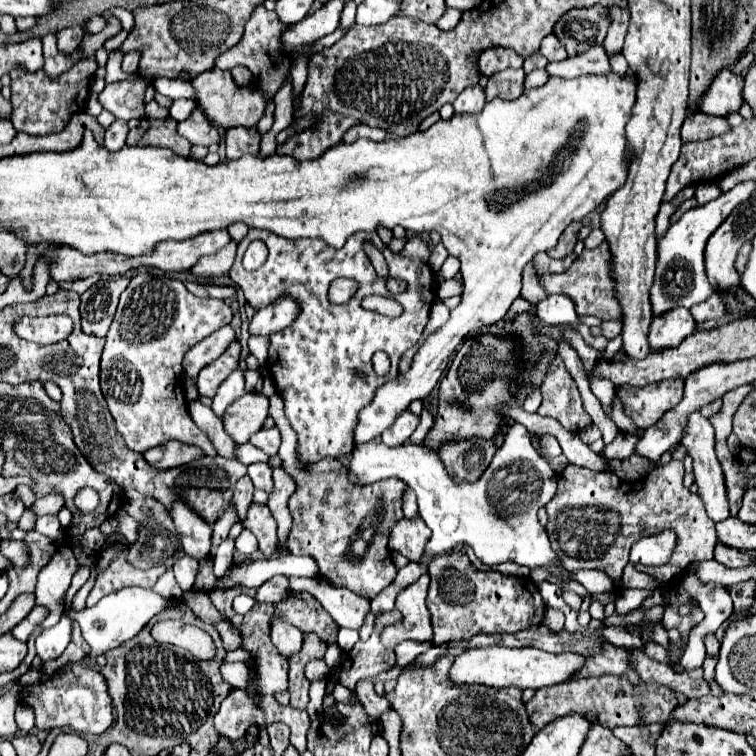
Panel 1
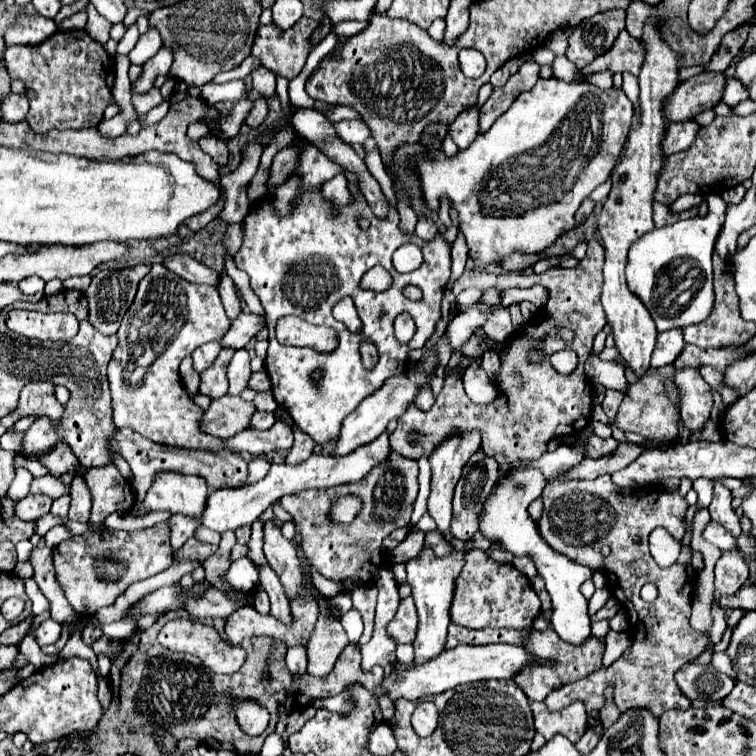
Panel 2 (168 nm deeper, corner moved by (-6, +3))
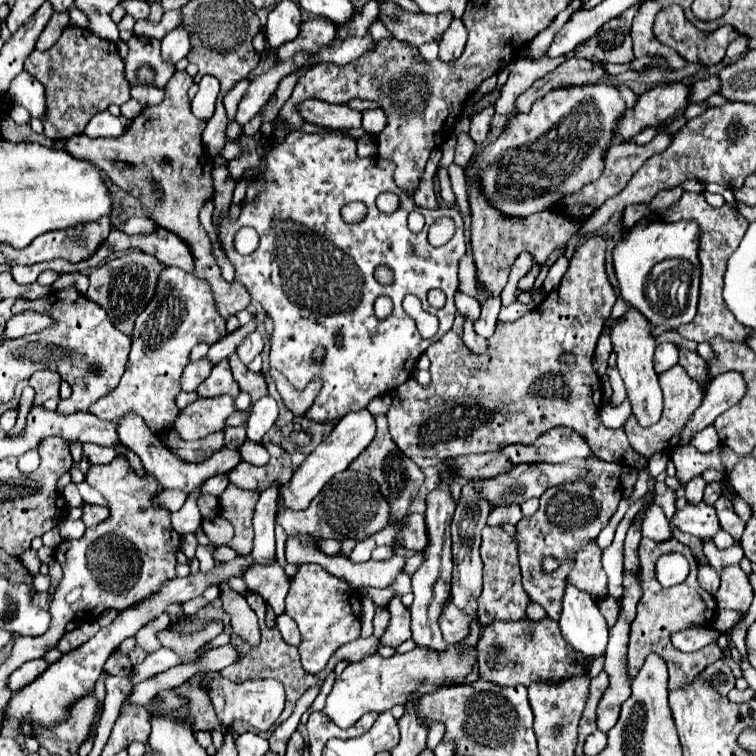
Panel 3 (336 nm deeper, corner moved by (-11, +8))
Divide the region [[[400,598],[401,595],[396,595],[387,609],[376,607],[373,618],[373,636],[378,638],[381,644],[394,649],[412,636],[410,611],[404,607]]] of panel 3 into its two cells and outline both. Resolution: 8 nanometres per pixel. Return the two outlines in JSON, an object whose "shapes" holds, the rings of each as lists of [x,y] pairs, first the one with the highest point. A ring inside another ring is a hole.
{"shapes":[[[[396,595],[389,606],[387,613],[391,616],[391,620],[387,630],[385,630],[382,638],[379,640],[381,644],[397,648],[402,642],[411,639],[411,615],[409,608],[404,607],[400,600],[401,595]]],[[[379,607],[375,608],[376,614],[374,616],[374,637],[378,638],[380,640],[382,638],[382,635],[384,634],[385,630],[387,630],[391,616],[389,616],[389,613],[387,613],[387,609],[380,609]]]]}

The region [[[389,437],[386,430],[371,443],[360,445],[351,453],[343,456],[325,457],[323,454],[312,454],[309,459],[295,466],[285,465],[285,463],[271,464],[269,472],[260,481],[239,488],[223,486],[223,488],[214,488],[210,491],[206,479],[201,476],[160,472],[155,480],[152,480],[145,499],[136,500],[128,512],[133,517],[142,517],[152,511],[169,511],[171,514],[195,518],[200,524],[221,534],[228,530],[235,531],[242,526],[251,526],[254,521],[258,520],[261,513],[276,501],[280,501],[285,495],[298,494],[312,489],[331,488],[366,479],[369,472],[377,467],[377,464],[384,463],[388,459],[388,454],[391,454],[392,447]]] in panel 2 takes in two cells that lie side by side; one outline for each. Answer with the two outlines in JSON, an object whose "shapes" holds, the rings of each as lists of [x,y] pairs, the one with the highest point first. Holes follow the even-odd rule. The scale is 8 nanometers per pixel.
{"shapes":[[[[386,430],[371,443],[360,445],[347,455],[325,457],[323,454],[312,454],[309,459],[295,466],[285,465],[285,463],[271,464],[269,472],[255,484],[246,484],[239,488],[223,486],[223,488],[211,489],[205,512],[199,522],[221,534],[228,530],[235,531],[242,526],[251,526],[254,521],[258,520],[261,513],[285,495],[298,494],[312,489],[331,488],[366,479],[369,472],[377,467],[377,464],[384,463],[388,459],[388,454],[391,454],[389,437]]],[[[160,472],[152,480],[143,501],[136,500],[128,511],[133,517],[142,517],[152,511],[169,511],[200,521],[207,505],[209,487],[206,479],[196,475],[178,475]]]]}

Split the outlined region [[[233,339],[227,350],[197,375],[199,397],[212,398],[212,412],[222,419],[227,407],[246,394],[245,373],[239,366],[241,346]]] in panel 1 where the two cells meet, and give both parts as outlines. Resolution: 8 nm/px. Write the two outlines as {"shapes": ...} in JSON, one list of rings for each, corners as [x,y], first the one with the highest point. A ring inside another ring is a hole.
{"shapes":[[[[233,339],[227,350],[217,360],[213,360],[211,364],[207,364],[205,368],[202,368],[196,379],[199,397],[213,398],[221,382],[228,378],[235,368],[238,368],[240,362],[239,353],[242,350],[239,344],[237,340]]],[[[241,367],[235,368],[228,378],[217,387],[212,398],[212,412],[222,419],[227,407],[246,394],[245,373]]]]}

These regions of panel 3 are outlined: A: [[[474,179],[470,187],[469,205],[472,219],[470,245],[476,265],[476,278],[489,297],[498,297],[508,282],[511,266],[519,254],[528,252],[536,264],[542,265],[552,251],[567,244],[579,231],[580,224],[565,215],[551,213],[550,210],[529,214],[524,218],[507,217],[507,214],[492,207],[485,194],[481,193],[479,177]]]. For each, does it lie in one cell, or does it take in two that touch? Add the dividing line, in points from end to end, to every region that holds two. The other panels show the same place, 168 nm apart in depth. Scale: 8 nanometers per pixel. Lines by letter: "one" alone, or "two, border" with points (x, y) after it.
A: one

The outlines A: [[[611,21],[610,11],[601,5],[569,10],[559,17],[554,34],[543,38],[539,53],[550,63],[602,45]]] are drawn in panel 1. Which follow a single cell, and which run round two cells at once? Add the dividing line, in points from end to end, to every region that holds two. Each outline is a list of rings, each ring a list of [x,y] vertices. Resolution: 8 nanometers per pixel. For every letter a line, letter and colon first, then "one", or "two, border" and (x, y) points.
A: two, border (553, 35), (564, 45), (568, 56)

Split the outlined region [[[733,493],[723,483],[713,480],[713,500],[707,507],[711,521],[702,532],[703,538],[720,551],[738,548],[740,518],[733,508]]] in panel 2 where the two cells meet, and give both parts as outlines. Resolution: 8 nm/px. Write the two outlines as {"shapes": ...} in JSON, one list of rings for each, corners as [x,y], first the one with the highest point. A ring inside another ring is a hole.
{"shapes":[[[[713,480],[713,500],[707,507],[712,521],[716,521],[729,530],[731,534],[739,536],[742,532],[740,518],[733,508],[733,493],[723,483]]],[[[710,521],[702,532],[703,538],[707,542],[712,543],[715,548],[720,551],[731,550],[732,548],[738,548],[737,540],[738,536],[731,534],[729,530],[725,529],[723,525],[720,525],[716,521]]]]}

